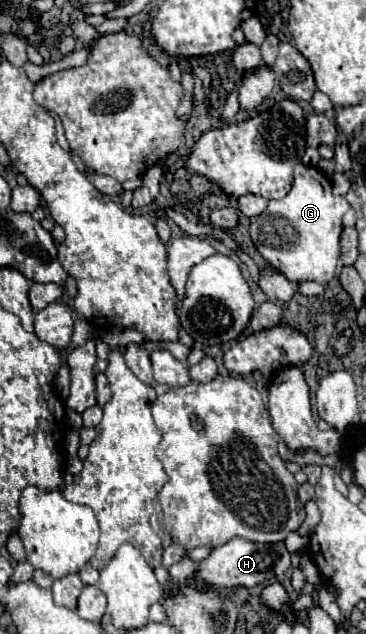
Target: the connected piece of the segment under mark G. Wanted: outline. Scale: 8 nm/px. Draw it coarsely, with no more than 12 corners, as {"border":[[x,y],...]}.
{"border":[[312,166],[252,218],[258,252],[288,280],[328,284],[342,216]]}

